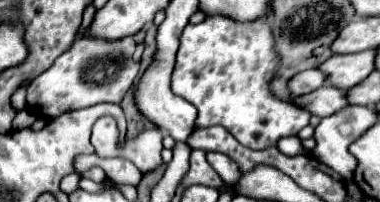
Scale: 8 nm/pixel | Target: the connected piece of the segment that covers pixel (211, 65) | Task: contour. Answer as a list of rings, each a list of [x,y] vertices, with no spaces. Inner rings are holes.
[[[212,17],[204,19],[198,25],[186,25],[180,37],[180,49],[172,75],[172,91],[190,101],[198,109],[196,129],[222,125],[248,149],[268,149],[274,147],[278,139],[298,135],[298,131],[308,125],[310,121],[308,109],[294,105],[292,101],[282,101],[270,91],[270,83],[282,61],[274,45],[276,39],[268,29],[268,21],[256,21],[256,25],[244,27],[236,25],[236,21],[226,21],[226,17]]]

